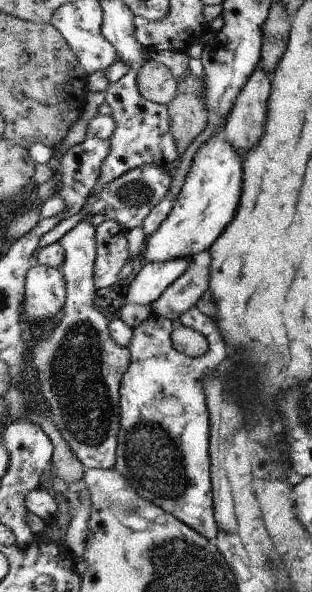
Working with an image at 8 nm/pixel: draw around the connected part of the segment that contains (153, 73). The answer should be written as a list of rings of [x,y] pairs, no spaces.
[[[153,59],[146,60],[141,65],[137,83],[141,95],[156,104],[168,105],[179,93],[179,81],[172,70]]]

